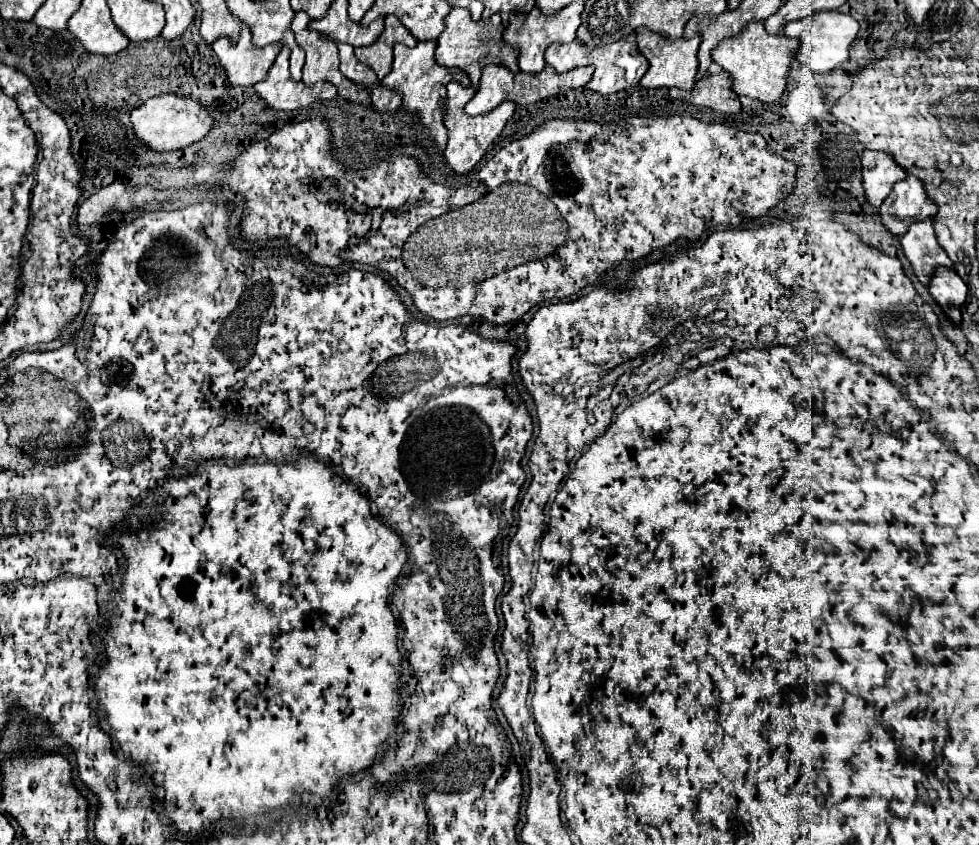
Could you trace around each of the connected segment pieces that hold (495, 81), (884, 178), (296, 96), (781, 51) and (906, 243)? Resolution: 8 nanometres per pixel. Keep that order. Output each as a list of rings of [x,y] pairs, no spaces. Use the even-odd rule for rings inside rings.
[[[489,65],[487,69],[483,69],[479,91],[465,105],[465,113],[467,115],[485,115],[485,113],[491,113],[495,109],[495,105],[501,105],[505,101],[513,101],[517,107],[527,107],[527,105],[533,105],[541,99],[561,95],[561,93],[567,93],[571,89],[585,87],[591,81],[591,75],[593,75],[591,65],[583,67],[583,69],[573,69],[571,73],[563,73],[563,75],[557,75],[549,65],[537,75],[529,75],[529,73],[513,75],[513,73],[507,73],[507,69],[499,69],[497,65]]]
[[[865,151],[861,165],[863,165],[865,197],[867,203],[873,207],[879,207],[885,201],[885,197],[891,193],[893,185],[907,177],[907,173],[891,161],[889,153]]]
[[[287,47],[281,49],[279,57],[267,73],[267,79],[255,85],[255,91],[273,111],[295,111],[301,107],[309,107],[315,101],[331,101],[337,97],[337,89],[331,85],[307,87],[301,81],[291,81]]]
[[[751,23],[741,37],[727,39],[713,51],[713,61],[719,63],[733,77],[733,91],[741,97],[751,97],[761,103],[777,103],[787,87],[787,73],[795,53],[799,49],[799,41],[789,41],[787,37],[769,35],[763,23]]]
[[[933,219],[911,225],[911,231],[907,231],[901,237],[901,247],[905,257],[909,259],[915,277],[927,287],[931,277],[939,267],[951,269],[953,263],[949,261],[943,247],[937,243],[935,231],[933,231]]]

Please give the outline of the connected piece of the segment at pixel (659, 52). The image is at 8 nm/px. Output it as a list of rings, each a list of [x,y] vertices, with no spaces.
[[[637,29],[637,47],[639,53],[649,61],[649,71],[643,75],[639,87],[643,89],[659,89],[659,87],[677,87],[677,89],[685,89],[691,91],[695,87],[695,75],[697,75],[697,49],[701,43],[701,37],[693,37],[691,41],[683,41],[677,39],[673,43],[665,41],[663,37],[655,35],[655,33],[647,33],[647,29]]]

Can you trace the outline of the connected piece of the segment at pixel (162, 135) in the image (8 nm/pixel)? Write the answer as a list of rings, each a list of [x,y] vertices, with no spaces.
[[[163,95],[163,97],[153,97],[145,101],[141,107],[131,111],[131,125],[135,139],[143,143],[147,149],[163,153],[163,151],[175,151],[181,147],[187,147],[201,137],[213,127],[213,121],[209,113],[195,101],[187,97],[177,97],[177,95]]]

